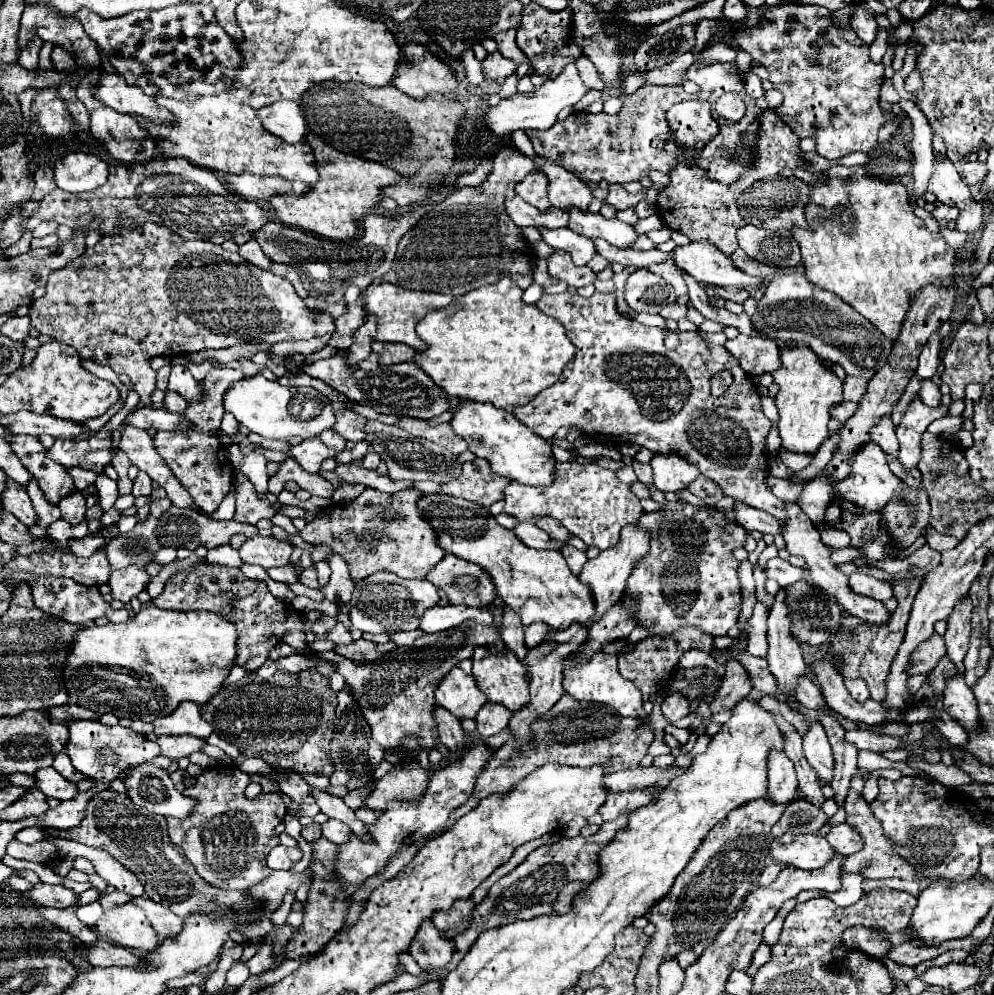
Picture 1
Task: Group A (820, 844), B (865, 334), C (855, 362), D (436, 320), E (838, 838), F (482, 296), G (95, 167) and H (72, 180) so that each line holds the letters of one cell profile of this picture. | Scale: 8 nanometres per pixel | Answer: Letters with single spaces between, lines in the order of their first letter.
A
B C
D F
E
G H

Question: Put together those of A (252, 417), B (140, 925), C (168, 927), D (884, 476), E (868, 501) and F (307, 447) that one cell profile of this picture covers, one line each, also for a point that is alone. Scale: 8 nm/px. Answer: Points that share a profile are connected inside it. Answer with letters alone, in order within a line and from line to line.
A
B
C
D E
F

